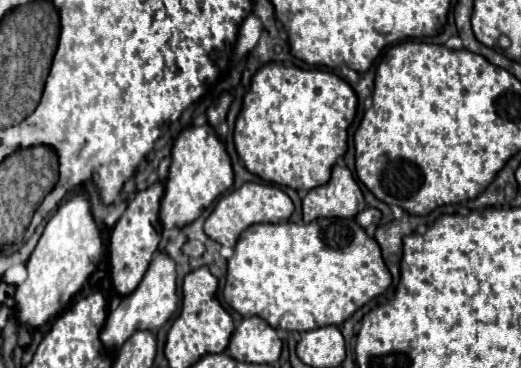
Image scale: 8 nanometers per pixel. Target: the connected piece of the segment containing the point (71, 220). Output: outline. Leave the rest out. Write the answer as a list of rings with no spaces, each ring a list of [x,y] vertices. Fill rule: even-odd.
[[[86,192],[74,194],[66,200],[56,214],[48,220],[44,234],[40,236],[26,268],[26,280],[16,288],[16,314],[22,324],[42,326],[56,318],[64,306],[74,298],[74,294],[84,286],[88,276],[94,272],[104,252],[104,242],[100,228],[92,216],[90,196]]]

